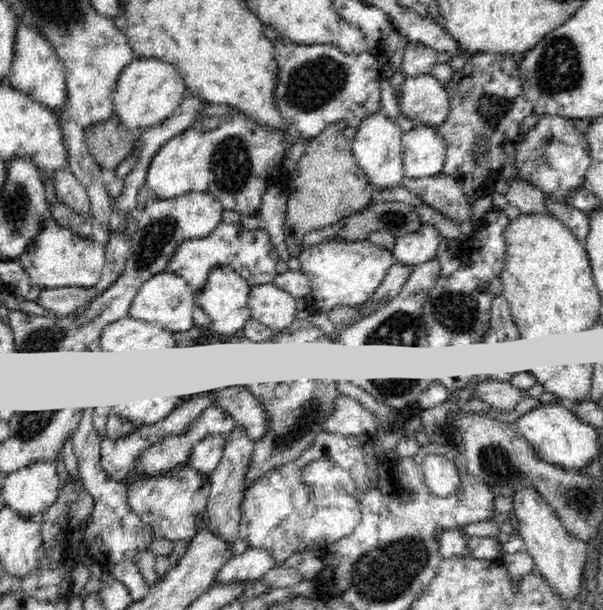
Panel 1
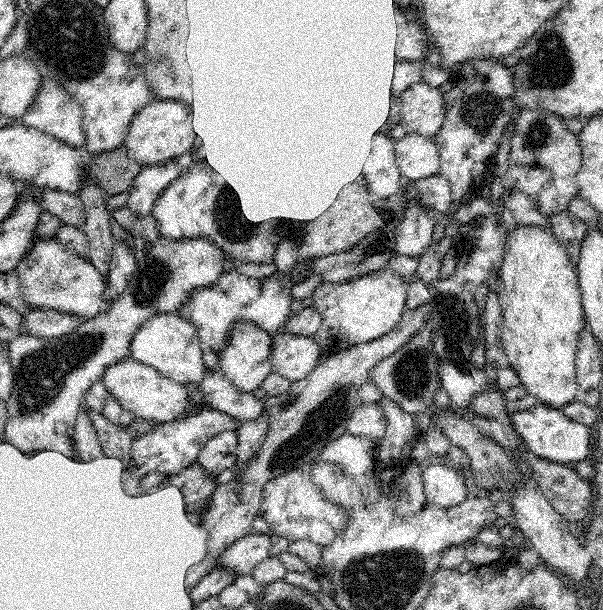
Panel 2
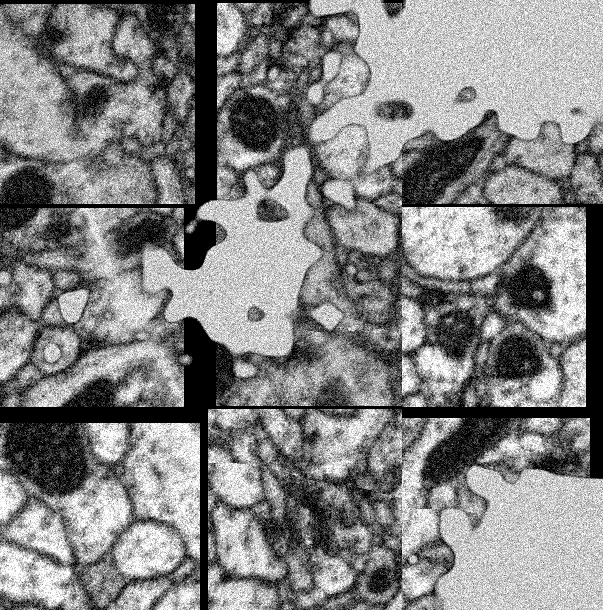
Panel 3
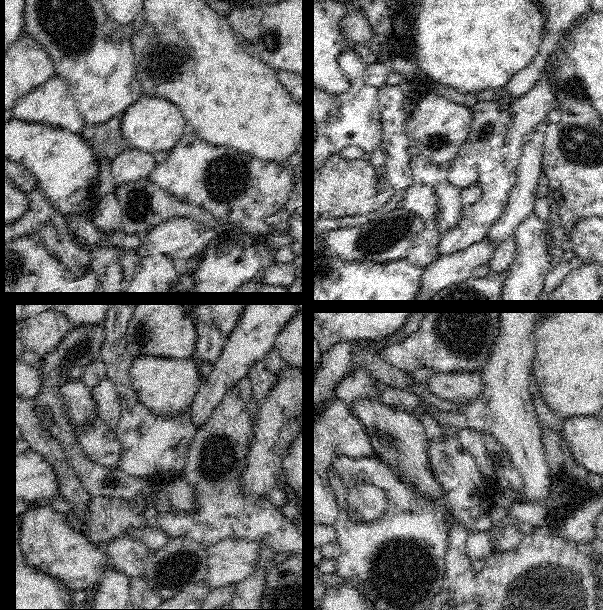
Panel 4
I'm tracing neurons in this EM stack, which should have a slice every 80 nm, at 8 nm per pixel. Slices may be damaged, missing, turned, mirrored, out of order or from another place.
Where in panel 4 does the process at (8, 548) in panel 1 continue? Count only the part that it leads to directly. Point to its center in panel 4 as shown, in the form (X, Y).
(48, 544)

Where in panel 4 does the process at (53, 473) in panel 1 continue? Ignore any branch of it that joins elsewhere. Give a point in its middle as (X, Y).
(29, 479)

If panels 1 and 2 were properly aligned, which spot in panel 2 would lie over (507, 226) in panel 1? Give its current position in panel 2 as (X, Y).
(499, 229)

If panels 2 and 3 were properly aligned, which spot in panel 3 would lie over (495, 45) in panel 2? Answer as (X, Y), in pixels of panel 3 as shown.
(469, 262)

